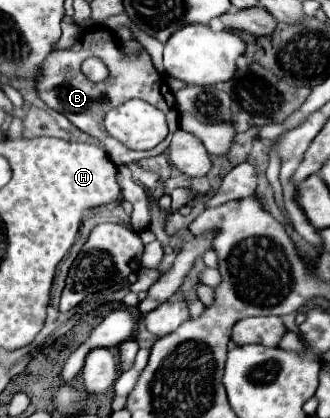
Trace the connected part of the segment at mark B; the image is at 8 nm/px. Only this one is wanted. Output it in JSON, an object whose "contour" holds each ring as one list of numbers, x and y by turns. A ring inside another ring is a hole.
{"contour":[[95,28,95,30,85,32,79,38,79,42,75,42,75,46,71,50,51,52,47,56,47,60,43,60,43,64,39,64,39,76,35,76,33,86,39,94,39,98,49,108,61,112,71,124,75,124,79,130,87,132,89,136,97,138,99,142,103,142,105,136,107,136,107,132,103,128,105,114,111,108,121,106,129,98,141,98,141,100,153,104,155,108,159,108,167,116,169,136,179,128,179,112,177,112,177,106,175,106,175,96,171,94,171,90,167,90,165,78,159,76,159,72,155,72,147,52,143,50,137,56,123,56,119,44,115,42,115,34,107,28],[91,56,101,58,107,64,107,68,109,68,107,80,91,82,81,72,81,64],[167,96,169,96,169,104,167,104]]}

